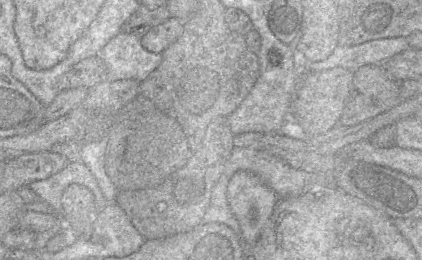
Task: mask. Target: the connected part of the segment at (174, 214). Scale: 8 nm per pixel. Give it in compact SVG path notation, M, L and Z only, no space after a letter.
M217 117L208 125L199 148L192 153L184 167L171 174L159 186L119 191L116 203L145 240L161 239L190 231L201 224L210 204L212 190L234 147L234 134L227 117Z

